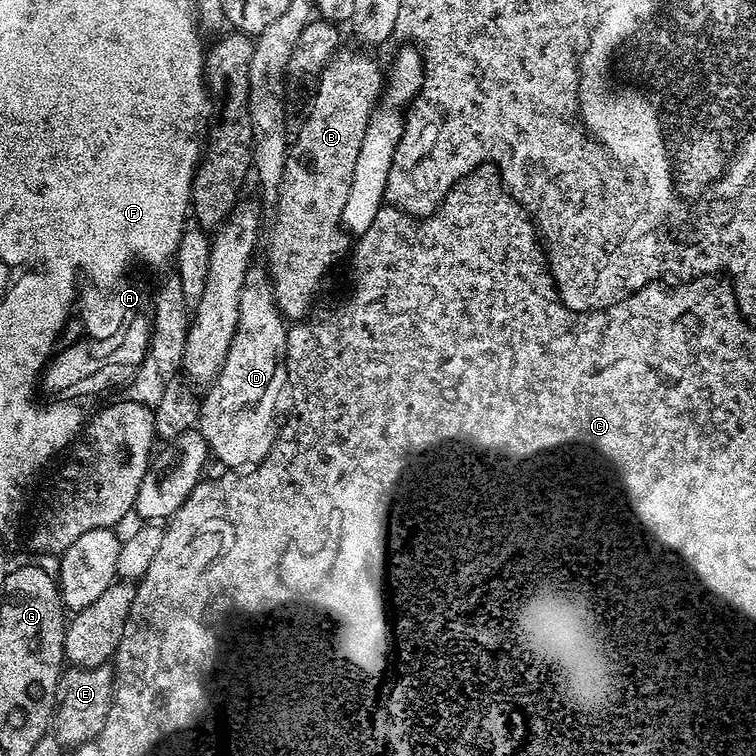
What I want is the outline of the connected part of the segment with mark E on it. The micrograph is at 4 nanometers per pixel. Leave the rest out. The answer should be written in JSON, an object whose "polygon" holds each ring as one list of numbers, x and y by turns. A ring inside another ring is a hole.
{"polygon":[[108,666,98,668,69,667,60,677,56,711,54,713,54,736,60,744,69,750,75,750,81,744,93,743,106,726,116,695,118,681,112,677]]}

